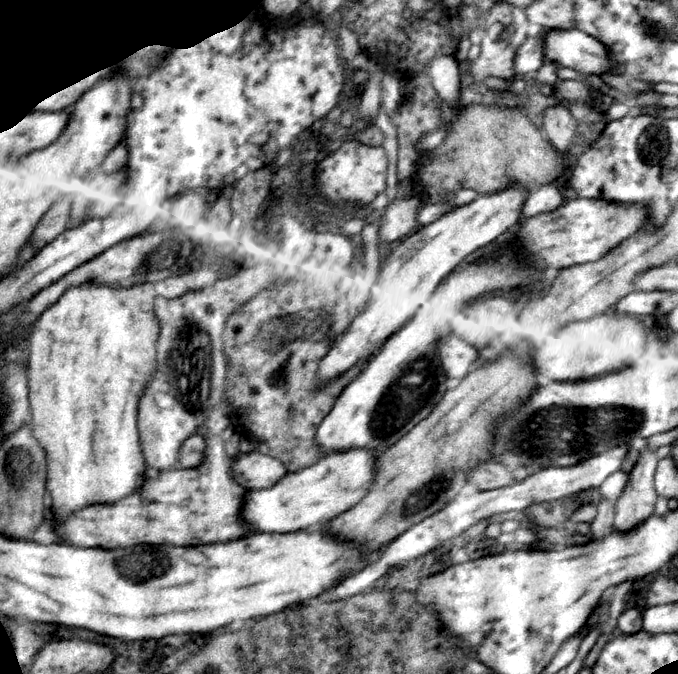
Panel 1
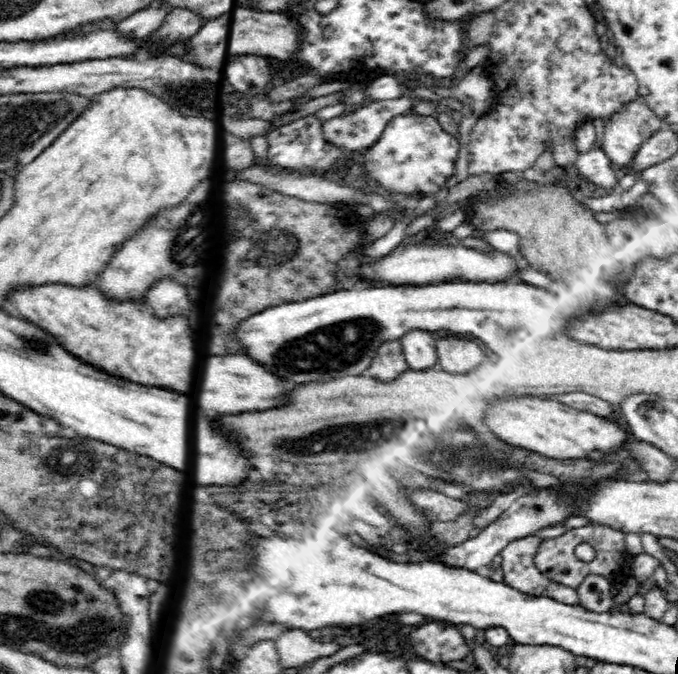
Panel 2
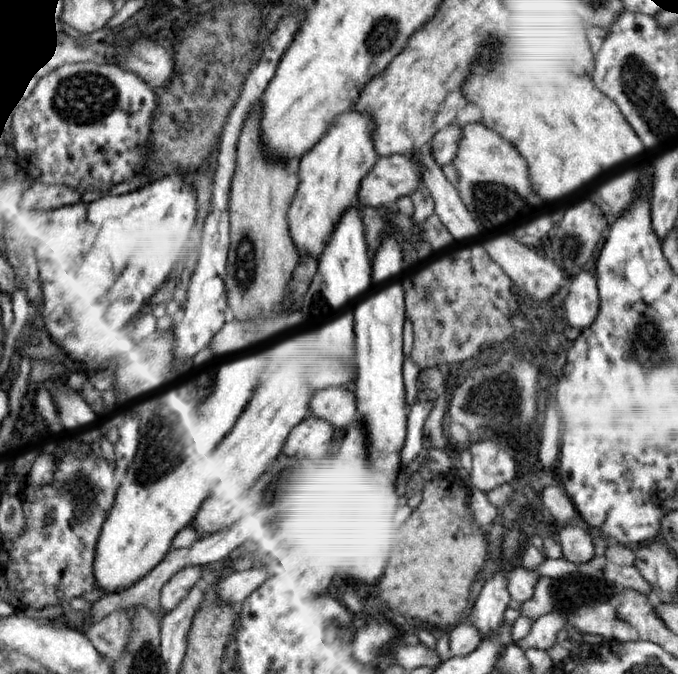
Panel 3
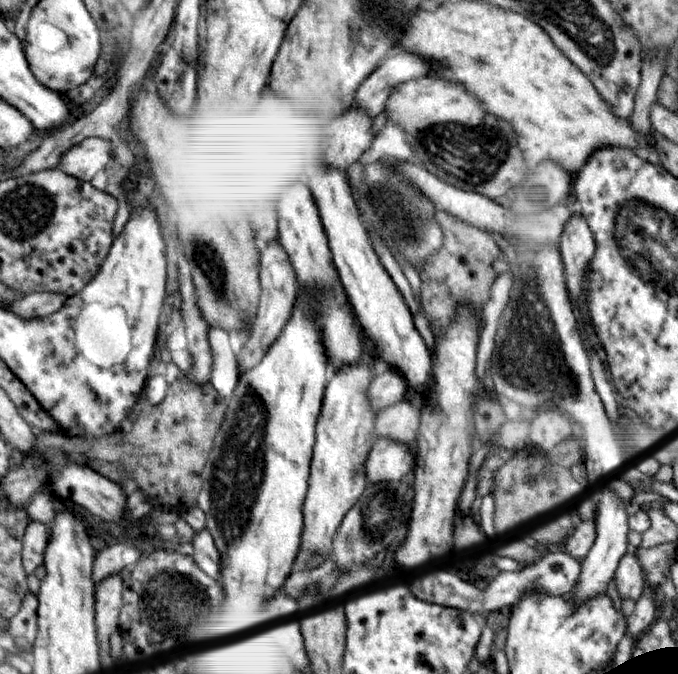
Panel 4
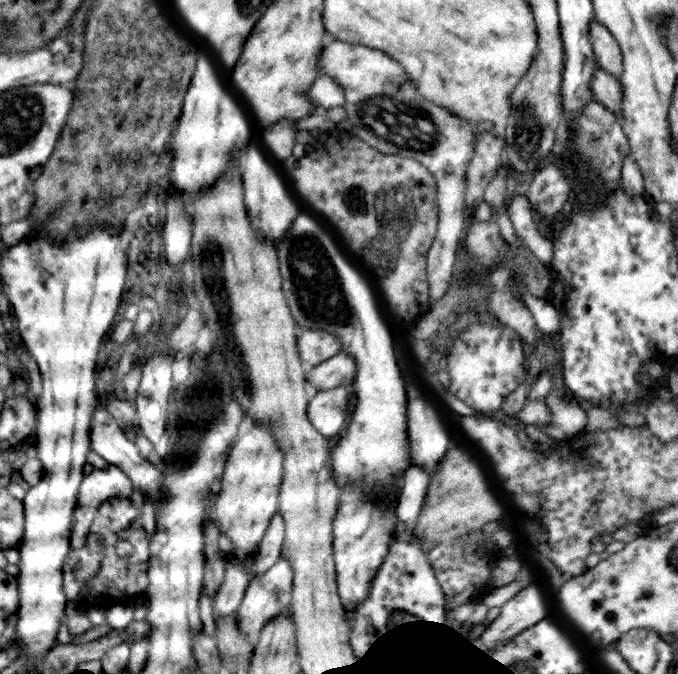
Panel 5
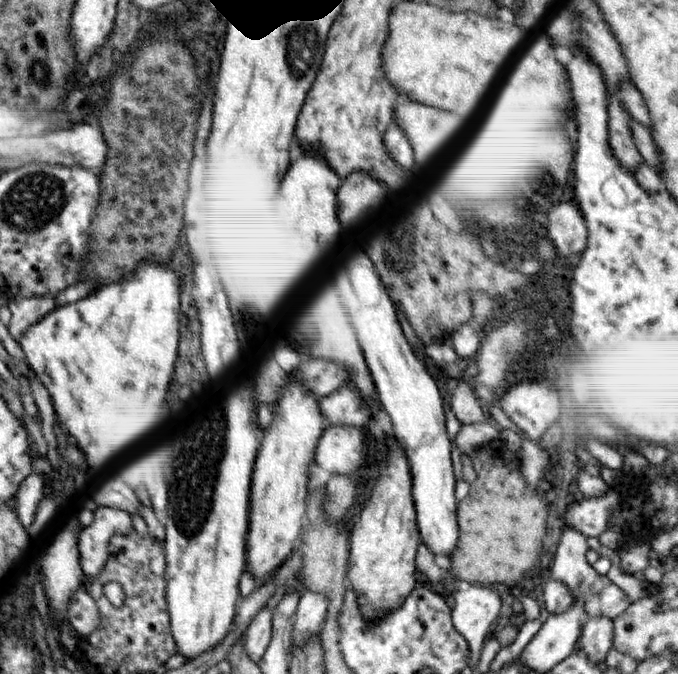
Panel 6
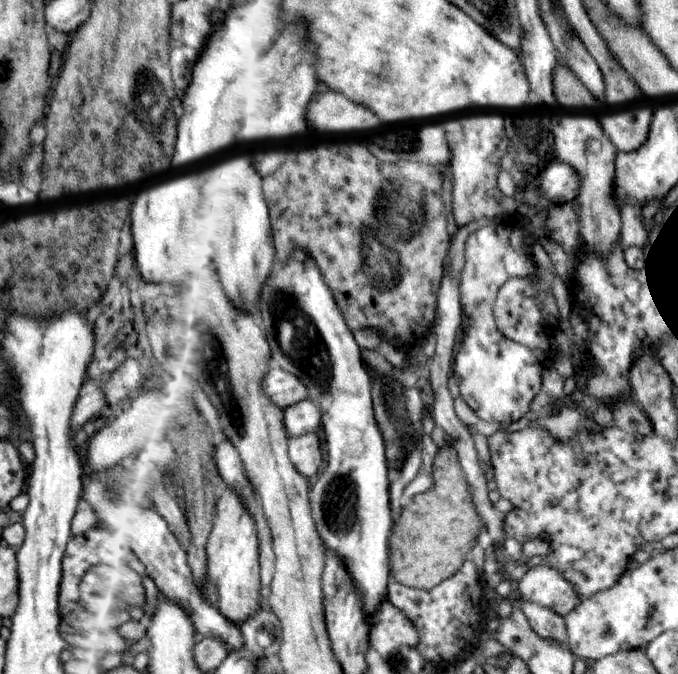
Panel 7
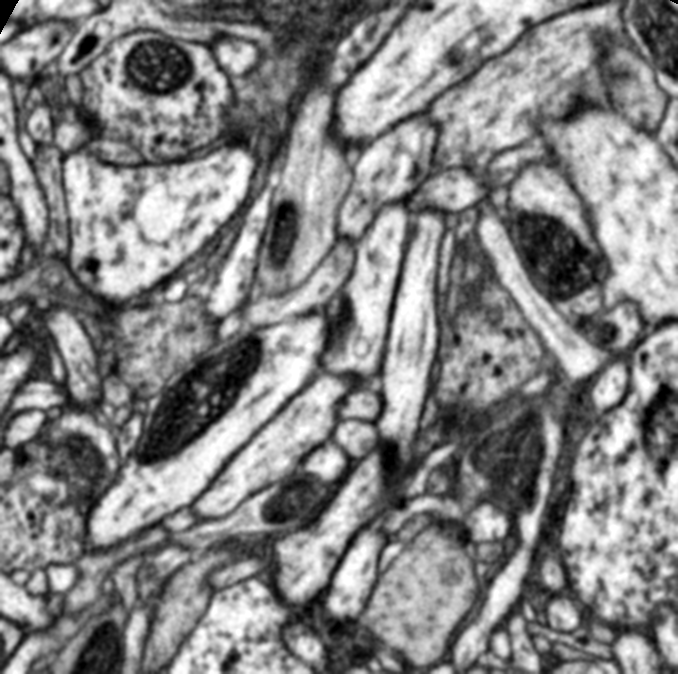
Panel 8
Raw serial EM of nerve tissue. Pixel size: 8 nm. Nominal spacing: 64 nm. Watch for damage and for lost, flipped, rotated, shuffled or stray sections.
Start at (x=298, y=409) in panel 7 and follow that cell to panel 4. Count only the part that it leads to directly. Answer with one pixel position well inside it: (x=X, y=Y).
(x=401, y=424)

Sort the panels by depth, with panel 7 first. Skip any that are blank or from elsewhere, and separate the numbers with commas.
7, 2, 5, 1, 6, 3, 8, 4

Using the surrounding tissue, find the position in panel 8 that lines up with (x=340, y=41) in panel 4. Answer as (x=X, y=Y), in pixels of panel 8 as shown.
(x=518, y=101)

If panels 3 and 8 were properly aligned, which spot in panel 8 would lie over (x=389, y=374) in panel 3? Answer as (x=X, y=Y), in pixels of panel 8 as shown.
(x=411, y=420)

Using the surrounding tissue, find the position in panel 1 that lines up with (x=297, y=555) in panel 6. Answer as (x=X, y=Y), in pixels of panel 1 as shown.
(x=598, y=317)

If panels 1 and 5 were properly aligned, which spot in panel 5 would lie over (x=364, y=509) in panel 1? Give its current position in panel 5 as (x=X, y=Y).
(x=232, y=188)

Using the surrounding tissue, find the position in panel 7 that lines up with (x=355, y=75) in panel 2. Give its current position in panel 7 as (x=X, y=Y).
(x=567, y=297)

